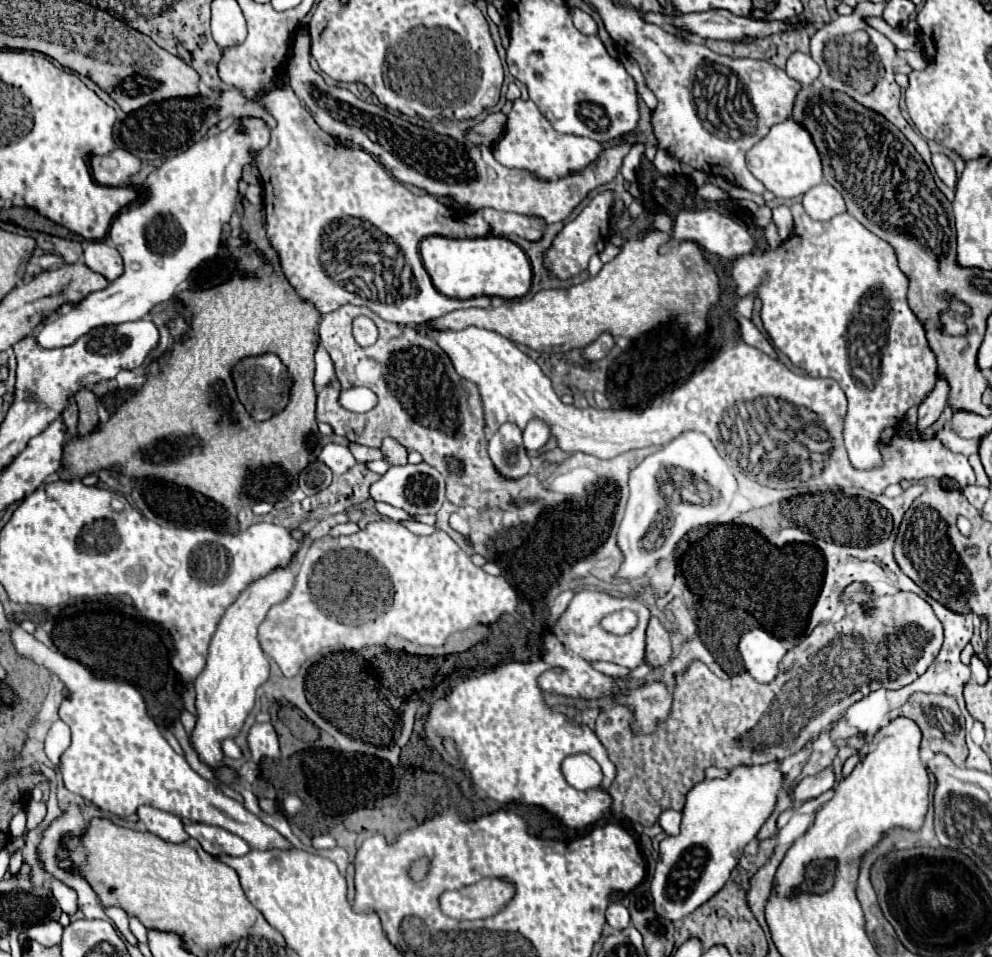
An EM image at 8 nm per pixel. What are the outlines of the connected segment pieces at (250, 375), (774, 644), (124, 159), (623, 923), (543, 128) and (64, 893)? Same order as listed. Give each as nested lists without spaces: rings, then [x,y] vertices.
[[[263,353],[263,355],[249,355],[237,361],[231,369],[231,377],[235,381],[235,391],[239,401],[245,405],[247,413],[257,421],[267,421],[279,411],[285,409],[289,403],[289,391],[293,381],[289,377],[287,367],[281,363],[277,353]]]
[[[763,629],[745,633],[739,641],[739,653],[747,671],[761,683],[769,683],[777,675],[779,659],[787,653],[785,647]]]
[[[115,149],[107,155],[97,155],[91,159],[93,177],[101,185],[115,185],[123,187],[127,185],[129,177],[139,173],[141,159],[137,159],[133,153],[125,149]]]
[[[611,903],[607,907],[607,923],[613,927],[613,929],[625,929],[629,923],[631,923],[631,917],[629,917],[629,911],[619,905],[619,903]]]
[[[517,99],[509,113],[509,131],[505,129],[503,137],[493,147],[493,157],[509,169],[521,169],[531,173],[535,179],[541,181],[557,181],[561,177],[573,175],[589,167],[601,153],[601,145],[593,139],[573,137],[573,135],[559,135],[547,119],[543,119],[541,111],[535,107],[531,99],[523,101]]]
[[[51,881],[51,885],[53,885],[53,895],[55,895],[55,899],[57,899],[59,907],[61,907],[63,911],[67,911],[67,915],[69,915],[69,917],[71,917],[71,915],[75,915],[78,909],[78,902],[77,897],[75,897],[75,893],[73,893],[71,889],[67,889],[63,883]]]

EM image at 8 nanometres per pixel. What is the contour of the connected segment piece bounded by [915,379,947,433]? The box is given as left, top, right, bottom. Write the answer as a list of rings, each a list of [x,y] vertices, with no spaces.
[[[937,379],[931,395],[919,405],[919,421],[915,429],[919,433],[925,433],[941,417],[945,405],[947,405],[947,383],[943,383],[943,379]]]

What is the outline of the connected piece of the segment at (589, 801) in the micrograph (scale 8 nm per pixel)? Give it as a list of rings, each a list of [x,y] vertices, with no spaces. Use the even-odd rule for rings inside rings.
[[[541,659],[533,661],[533,663],[505,661],[499,667],[495,667],[493,671],[487,671],[485,675],[459,683],[455,687],[455,691],[449,691],[443,699],[435,701],[427,715],[427,723],[441,737],[447,753],[465,763],[465,769],[469,771],[473,783],[481,791],[485,791],[491,799],[495,799],[499,803],[523,803],[523,805],[527,803],[527,805],[543,807],[545,811],[559,817],[563,825],[567,825],[571,829],[585,829],[585,827],[597,823],[605,813],[611,811],[613,801],[611,801],[611,795],[607,793],[607,787],[615,779],[615,765],[607,759],[607,751],[601,745],[601,741],[593,729],[589,729],[587,725],[577,727],[577,723],[573,719],[569,719],[563,713],[553,711],[545,703],[545,693],[539,689],[537,679],[547,669],[549,669],[549,665],[543,663]],[[575,753],[587,753],[599,763],[599,767],[603,771],[603,781],[597,789],[577,791],[565,781],[565,777],[561,773],[561,763],[565,757],[575,755]]]

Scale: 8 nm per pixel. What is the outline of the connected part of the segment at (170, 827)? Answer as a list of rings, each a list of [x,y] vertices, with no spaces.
[[[143,805],[137,809],[137,817],[147,827],[149,833],[157,835],[167,843],[183,843],[189,839],[189,835],[183,829],[183,821],[177,815],[159,811],[151,805]]]

